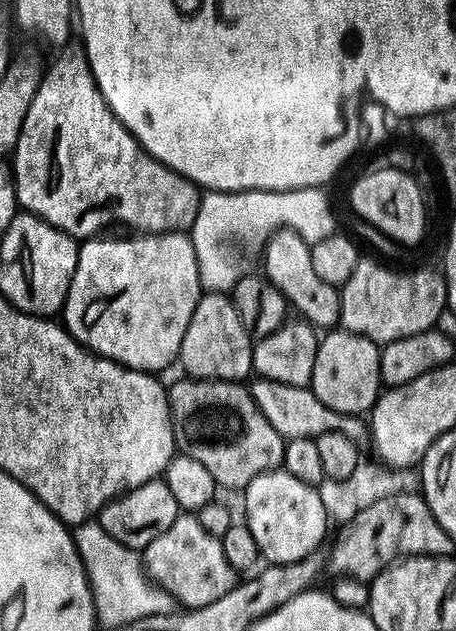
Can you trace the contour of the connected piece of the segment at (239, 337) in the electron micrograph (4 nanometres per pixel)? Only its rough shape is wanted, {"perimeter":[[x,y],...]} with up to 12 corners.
{"perimeter":[[203,292],[178,361],[187,378],[242,383],[254,341],[227,294]]}

